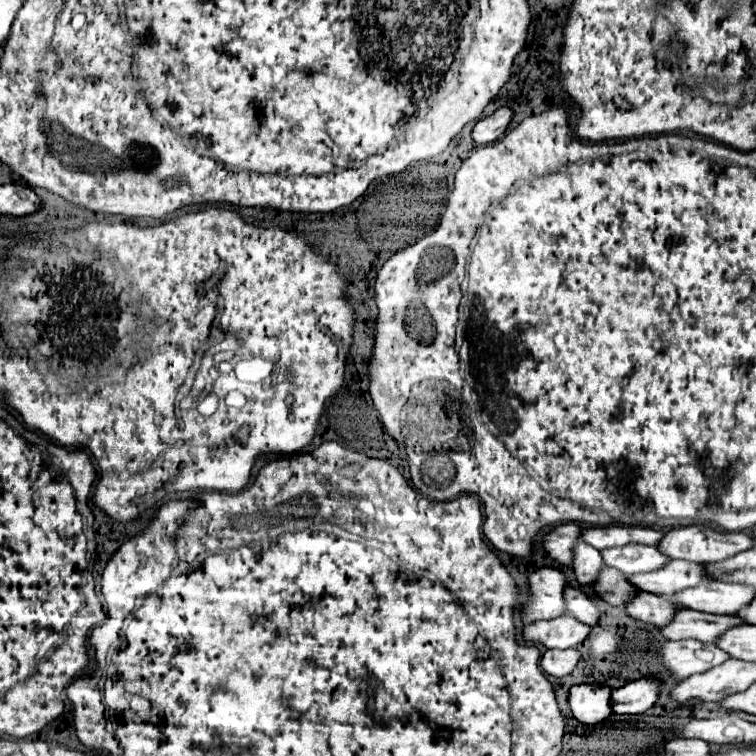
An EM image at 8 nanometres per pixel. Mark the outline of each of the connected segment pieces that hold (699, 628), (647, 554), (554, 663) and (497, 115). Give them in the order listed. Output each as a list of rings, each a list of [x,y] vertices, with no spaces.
[[[681,609],[675,615],[673,623],[661,627],[665,639],[697,639],[705,643],[713,643],[721,633],[727,629],[741,625],[743,621],[735,615],[713,615],[713,613],[699,613],[691,609]]]
[[[625,545],[625,547],[611,547],[601,551],[603,563],[613,567],[621,573],[649,573],[661,569],[669,559],[657,549],[647,545]]]
[[[551,649],[551,651],[543,653],[541,667],[553,677],[565,677],[575,669],[577,661],[579,661],[579,651],[577,649],[565,649],[565,651]]]
[[[501,107],[497,109],[493,115],[489,117],[483,117],[475,123],[473,131],[471,131],[471,137],[477,145],[489,145],[489,143],[495,143],[503,131],[507,129],[507,123],[511,121],[511,109],[509,107]]]

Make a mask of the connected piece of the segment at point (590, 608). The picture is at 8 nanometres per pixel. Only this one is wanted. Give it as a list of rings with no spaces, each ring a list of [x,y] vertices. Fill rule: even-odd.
[[[573,585],[565,589],[565,613],[573,615],[585,625],[595,625],[599,619],[599,607],[595,599],[583,593],[581,587],[573,587]]]

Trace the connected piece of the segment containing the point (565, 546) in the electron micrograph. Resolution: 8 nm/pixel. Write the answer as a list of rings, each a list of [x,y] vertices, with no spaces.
[[[561,523],[541,539],[543,553],[549,561],[563,567],[571,563],[571,547],[579,541],[581,527],[577,523]]]

